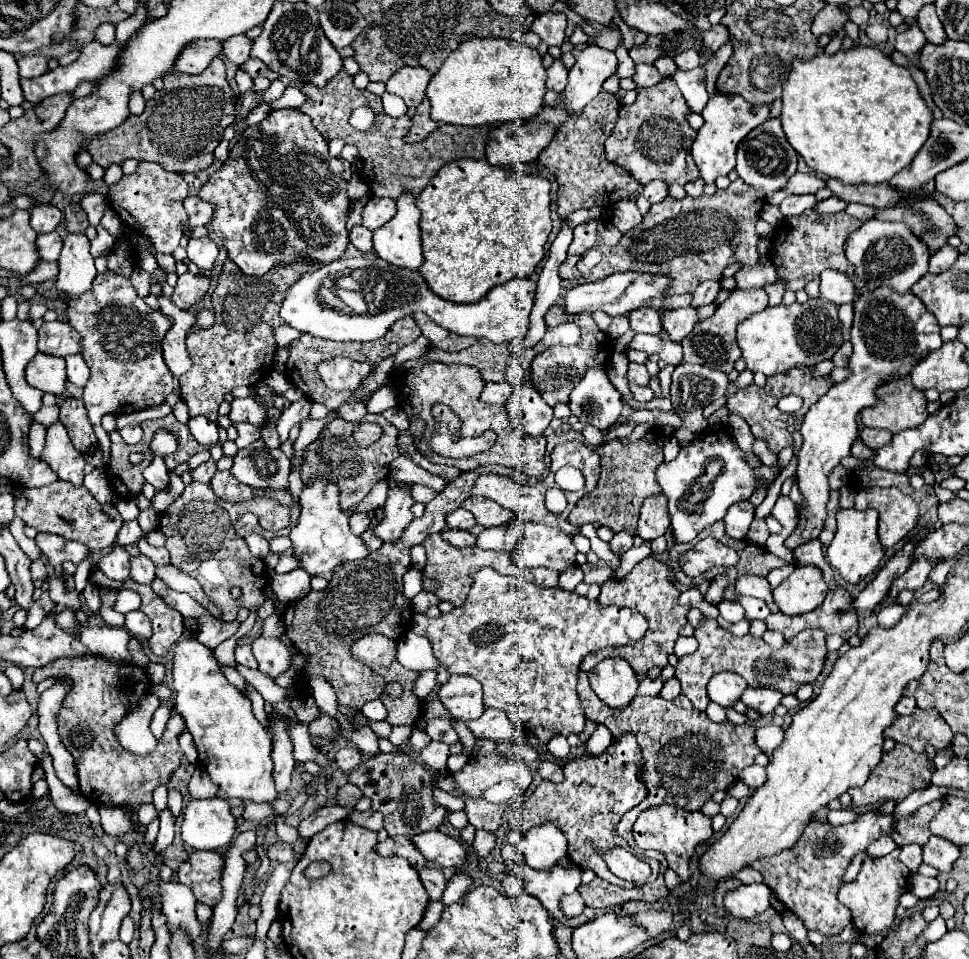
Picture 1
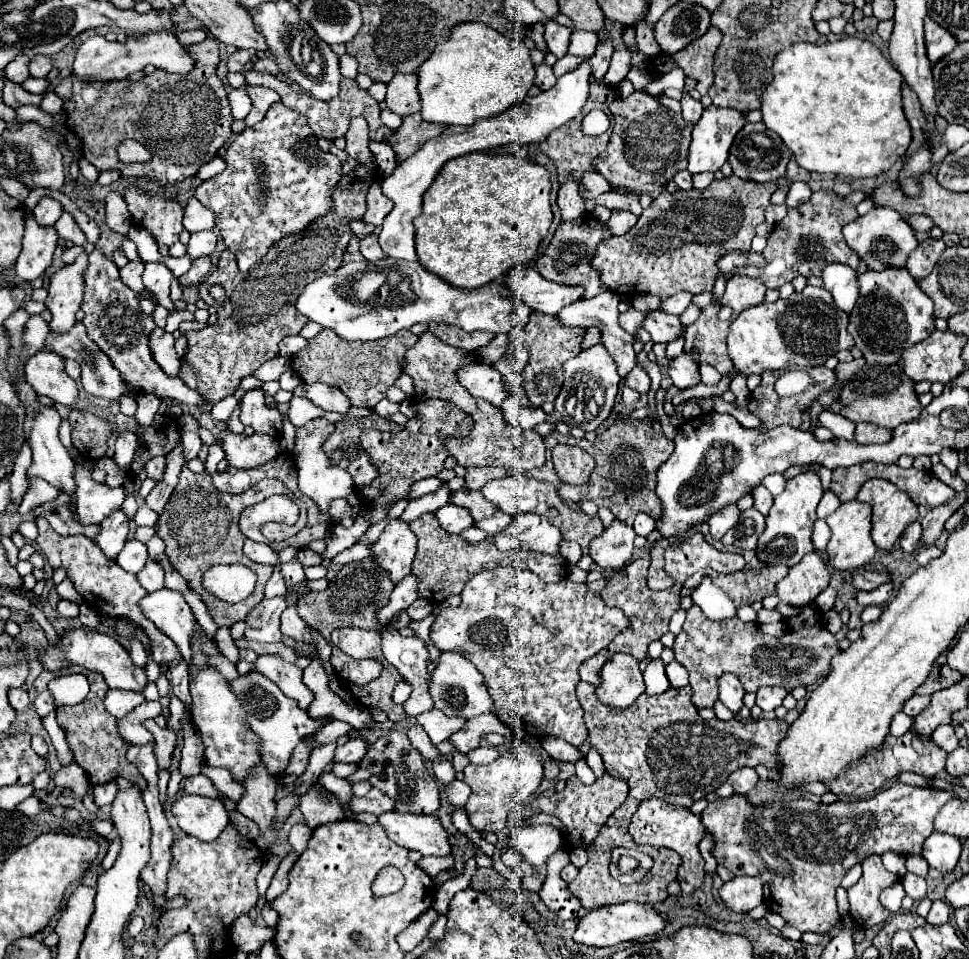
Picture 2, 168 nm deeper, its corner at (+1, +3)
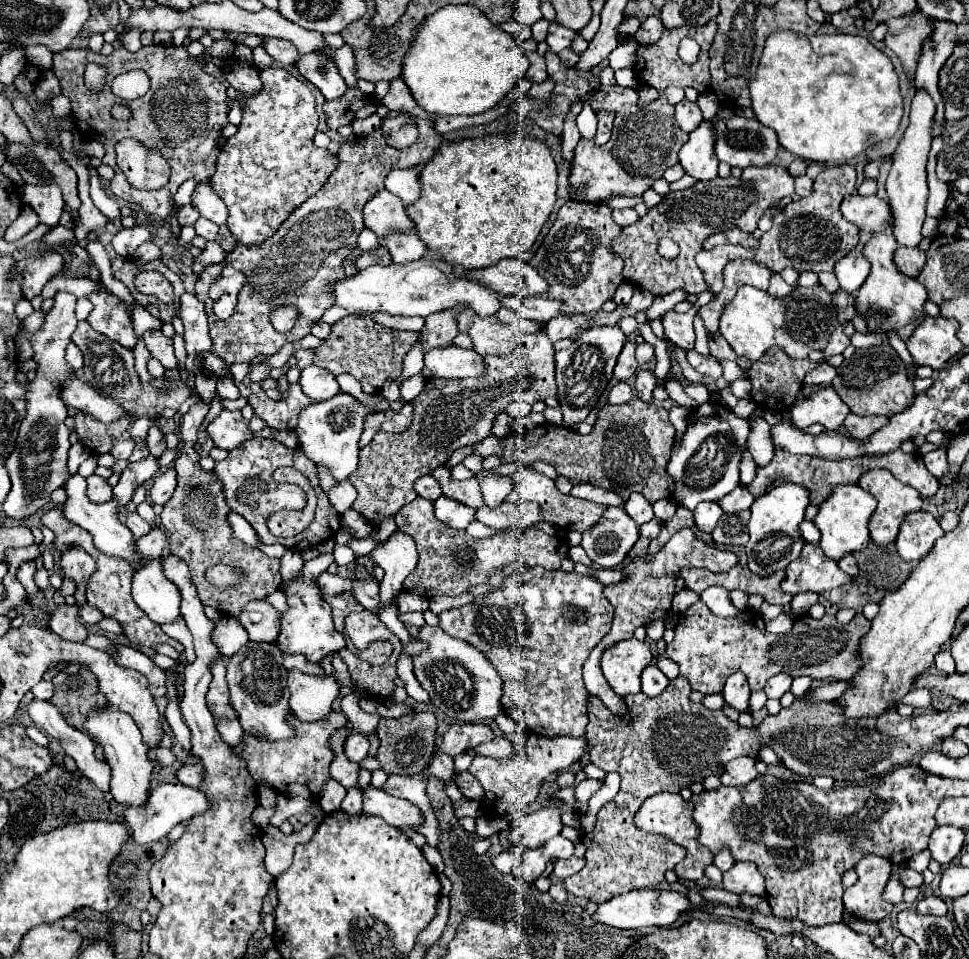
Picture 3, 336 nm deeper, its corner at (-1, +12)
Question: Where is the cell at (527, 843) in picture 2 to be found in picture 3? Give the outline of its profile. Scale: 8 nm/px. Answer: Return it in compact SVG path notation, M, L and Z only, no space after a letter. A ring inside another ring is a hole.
M549 806L533 814L513 819L510 825L509 842L519 848L539 848L545 840L557 836L563 828L561 810Z

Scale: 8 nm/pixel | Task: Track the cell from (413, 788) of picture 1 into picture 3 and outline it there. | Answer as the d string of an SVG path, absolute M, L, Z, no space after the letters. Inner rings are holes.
M415 712L413 716L401 718L383 718L383 722L375 728L381 744L377 752L377 760L383 764L387 774L415 774L427 768L433 752L437 748L437 718L433 712Z

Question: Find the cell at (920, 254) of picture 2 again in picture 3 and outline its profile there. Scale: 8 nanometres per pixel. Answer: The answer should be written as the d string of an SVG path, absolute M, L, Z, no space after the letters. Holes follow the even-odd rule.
M897 248L893 262L901 274L915 278L925 264L925 252L919 248Z

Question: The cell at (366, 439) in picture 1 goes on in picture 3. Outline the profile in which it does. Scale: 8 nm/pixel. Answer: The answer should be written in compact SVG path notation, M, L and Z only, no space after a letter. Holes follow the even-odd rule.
M521 320L521 334L523 334L523 344L511 352L511 356L485 356L485 374L475 376L475 378L465 378L465 380L445 380L445 378L427 378L423 392L411 402L415 406L413 412L413 422L409 428L401 434L389 434L389 432L377 432L375 438L361 448L359 454L359 466L357 470L349 476L351 484L357 488L357 500L351 504L355 512L359 512L367 522L371 522L373 528L377 528L385 518L395 516L405 504L417 498L417 492L413 488L413 482L425 474L429 474L433 468L445 464L451 454L457 448L463 448L467 444L477 444L483 438L491 434L493 422L503 408L513 402L513 400L525 400L529 404L537 400L545 400L547 396L557 394L557 384L555 384L555 350L551 346L551 340L547 338L545 324L531 322L531 320Z

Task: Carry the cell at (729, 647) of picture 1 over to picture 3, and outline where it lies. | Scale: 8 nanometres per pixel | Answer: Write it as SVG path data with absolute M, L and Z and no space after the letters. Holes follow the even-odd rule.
M705 602L689 606L675 626L675 640L667 644L665 656L679 664L679 672L689 680L693 690L701 694L717 694L733 672L743 672L751 690L763 690L765 682L781 672L791 676L809 676L813 680L847 680L855 676L863 662L859 660L859 642L869 632L871 622L863 614L855 614L849 624L837 622L825 614L819 620L799 616L787 634L769 634L757 612L743 610L739 616L715 616Z

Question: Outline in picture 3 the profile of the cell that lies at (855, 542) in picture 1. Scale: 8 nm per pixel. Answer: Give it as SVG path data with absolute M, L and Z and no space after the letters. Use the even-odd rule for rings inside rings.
M857 484L835 486L831 490L831 494L825 498L825 502L819 506L817 516L813 518L813 524L821 532L819 548L825 552L825 556L829 556L833 560L839 560L839 556L843 556L847 552L863 550L871 540L867 522L869 522L871 514L875 512L875 506L877 506L877 500L869 492L859 488Z

